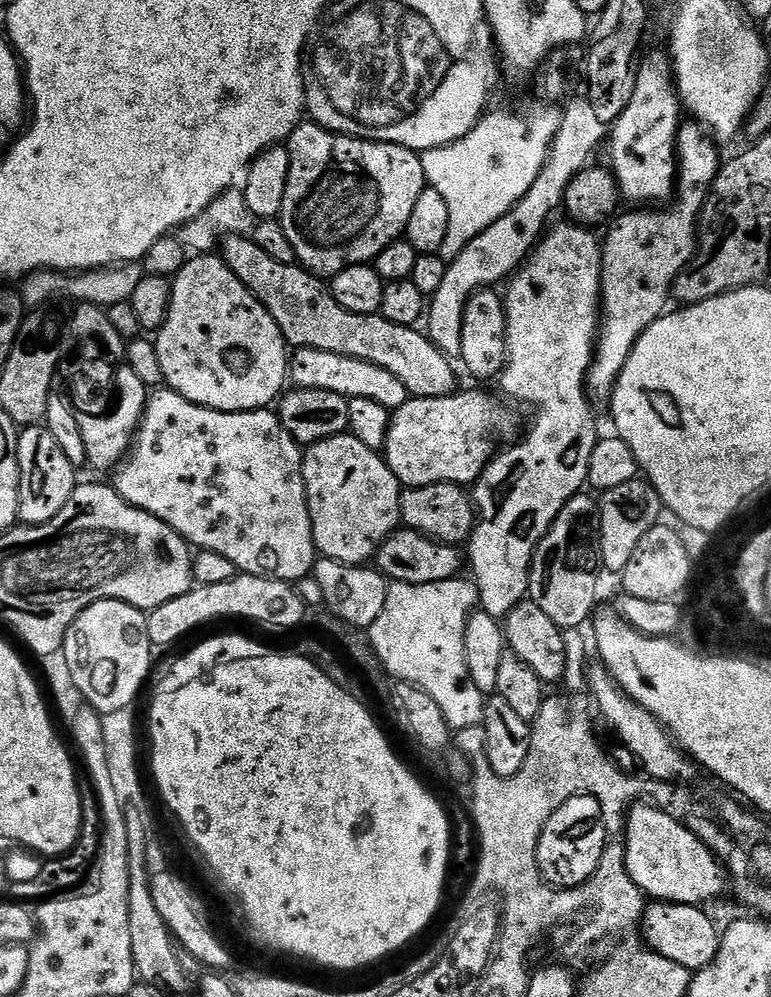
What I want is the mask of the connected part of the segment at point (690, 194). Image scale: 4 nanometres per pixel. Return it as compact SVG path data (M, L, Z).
M681 123L680 131L676 133L678 199L675 203L671 206L661 207L659 210L628 210L632 212L626 213L625 216L617 215L611 221L613 224L612 229L608 232L608 237L603 237L602 270L600 271L600 302L602 305L600 326L596 338L596 351L592 353L592 365L588 367L586 381L589 397L593 401L611 401L612 391L615 390L618 378L626 366L626 358L630 358L638 338L642 338L642 334L649 326L659 316L664 315L669 307L668 300L670 301L672 296L672 283L676 281L680 271L692 261L692 255L696 253L700 210L704 207L704 199L708 196L709 188L716 181L717 174L720 173L722 159L720 160L720 152L716 149L717 141L699 123L691 123Z

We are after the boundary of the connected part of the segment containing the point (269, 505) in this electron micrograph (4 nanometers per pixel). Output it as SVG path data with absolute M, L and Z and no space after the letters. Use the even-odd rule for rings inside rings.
M167 386L161 387L149 395L148 404L144 408L144 416L140 420L140 427L130 449L130 455L120 461L114 475L116 475L116 481L114 481L116 493L127 504L166 522L166 526L170 526L172 531L177 532L193 549L201 552L213 552L226 558L243 575L265 576L271 580L285 582L299 582L313 575L318 553L312 533L310 510L304 485L304 452L301 445L297 444L296 439L288 433L286 426L282 426L280 417L275 411L268 408L256 408L252 412L219 412L213 408L203 408L192 404L186 398L182 398L182 394L173 392Z

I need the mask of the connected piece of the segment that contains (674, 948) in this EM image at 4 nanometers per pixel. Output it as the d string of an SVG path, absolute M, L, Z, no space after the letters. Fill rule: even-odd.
M649 903L644 909L642 929L652 951L678 962L693 974L708 968L720 949L722 932L719 927L716 929L715 922L704 911L695 904Z

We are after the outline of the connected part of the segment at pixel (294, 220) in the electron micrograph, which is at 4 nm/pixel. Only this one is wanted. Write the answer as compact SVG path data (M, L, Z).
M301 122L288 135L286 147L290 154L290 172L286 178L286 192L285 197L282 198L282 210L278 219L282 230L286 230L286 238L290 238L290 246L294 246L294 254L301 268L308 269L314 276L331 278L355 264L372 264L376 256L382 254L382 250L386 250L386 246L390 246L405 235L410 222L410 213L414 211L414 205L418 203L418 194L422 194L426 186L424 167L417 153L393 142L381 142L379 139L357 140L355 136L342 136L339 132L331 132L329 128L324 128L315 122Z

